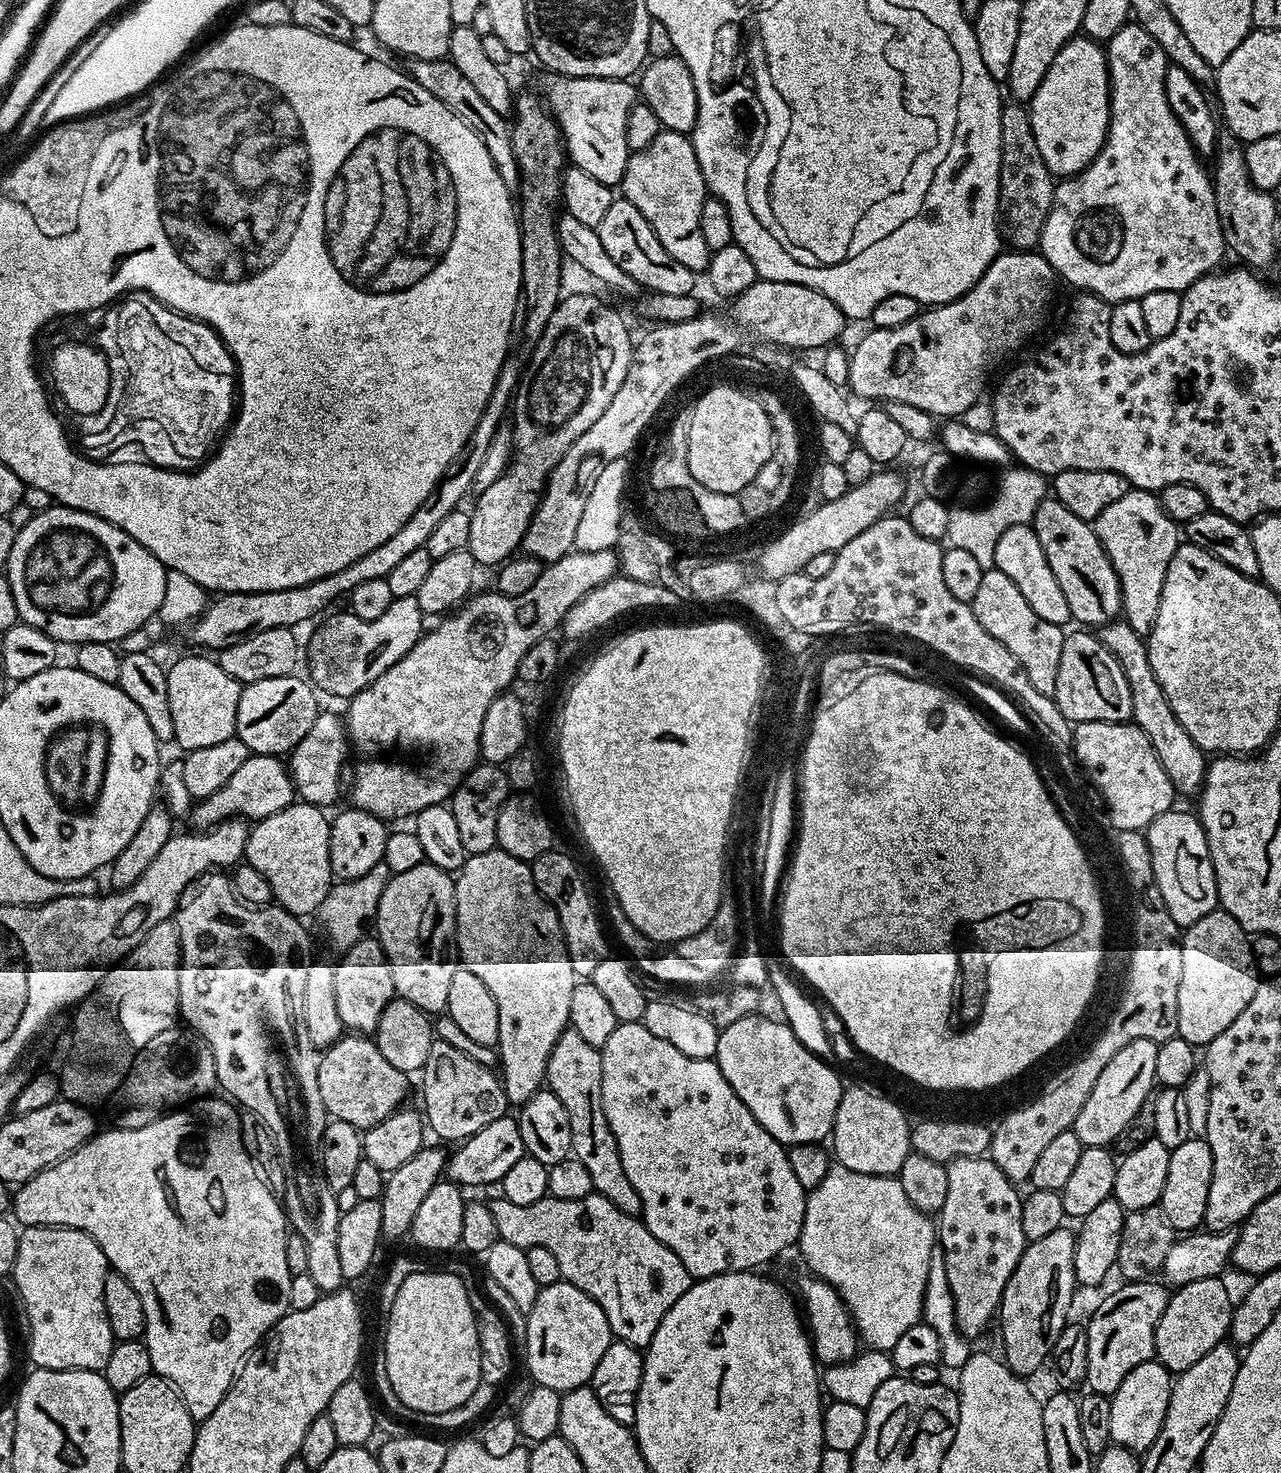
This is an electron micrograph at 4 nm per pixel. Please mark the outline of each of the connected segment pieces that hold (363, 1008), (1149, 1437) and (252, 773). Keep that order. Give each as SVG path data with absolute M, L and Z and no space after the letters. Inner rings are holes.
M365 938L343 953L339 960L340 964L335 965L334 974L334 999L338 1005L338 1018L349 1033L375 1033L378 1018L382 1018L382 1010L386 1010L386 1006L396 996L394 978L390 974L382 946L375 938Z
M1153 1358L1142 1362L1142 1366L1134 1366L1126 1378L1122 1378L1122 1386L1111 1396L1110 1434L1111 1443L1121 1444L1131 1452L1143 1454L1148 1451L1154 1438L1158 1438L1158 1430L1162 1430L1162 1422L1166 1418L1166 1406L1170 1406L1173 1373L1160 1365Z
M250 754L246 762L242 762L242 767L232 775L230 782L222 786L222 790L214 790L214 794L195 805L191 827L203 830L233 818L243 818L249 822L265 820L270 818L270 814L278 814L278 810L286 810L286 806L293 804L296 799L296 787L292 785L288 765L281 757Z

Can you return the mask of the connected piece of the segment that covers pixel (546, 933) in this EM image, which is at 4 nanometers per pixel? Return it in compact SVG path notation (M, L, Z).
M497 846L486 854L468 856L455 881L458 956L463 967L482 978L486 990L494 994L494 1002L498 1002L498 1068L509 1105L519 1106L541 1091L545 1083L550 1050L569 1027L570 997L578 977L570 966L558 914L536 889L532 869L525 861Z

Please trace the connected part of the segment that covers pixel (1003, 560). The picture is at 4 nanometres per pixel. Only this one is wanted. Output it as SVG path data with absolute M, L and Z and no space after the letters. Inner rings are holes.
M1031 523L1010 526L1002 538L994 546L994 566L1018 586L1022 598L1030 602L1034 614L1038 618L1046 618L1046 622L1064 626L1072 620L1070 606L1066 606L1066 594L1062 594L1062 586L1058 586L1058 578L1054 578L1054 570L1050 570L1050 562L1046 562L1046 553L1038 543L1038 534L1034 534Z

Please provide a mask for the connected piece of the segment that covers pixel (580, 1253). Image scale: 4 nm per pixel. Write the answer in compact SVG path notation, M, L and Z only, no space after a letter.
M547 1195L543 1200L530 1206L514 1206L514 1202L503 1198L491 1201L494 1223L498 1226L500 1239L510 1242L522 1249L545 1248L558 1258L558 1270L568 1283L578 1286L598 1306L602 1306L602 1314L606 1314L606 1322L610 1322L613 1337L621 1344L633 1344L635 1348L647 1349L654 1338L654 1330L666 1318L666 1310L686 1294L688 1287L694 1283L694 1277L682 1266L682 1258L670 1250L654 1234L650 1234L643 1219L626 1214L614 1206L606 1198L598 1195L587 1196L581 1200L559 1200Z

